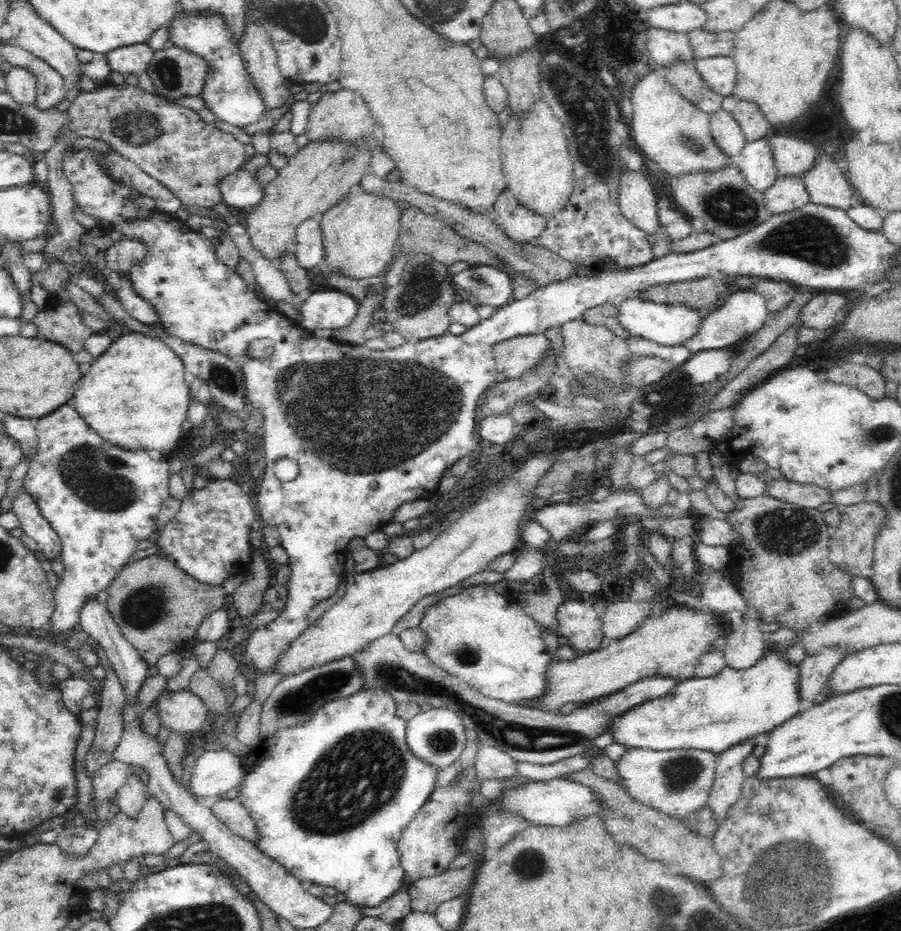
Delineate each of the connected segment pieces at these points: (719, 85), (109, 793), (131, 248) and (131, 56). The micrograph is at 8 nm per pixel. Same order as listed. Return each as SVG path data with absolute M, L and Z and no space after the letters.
M730 55L695 59L694 66L702 80L718 94L732 95L737 79L736 64Z
M112 759L99 768L91 778L93 791L90 796L95 804L110 800L116 797L117 790L126 782L128 775L132 773L138 775L139 772L140 767L137 765L127 765L118 759Z
M123 238L105 251L107 269L127 273L136 264L142 263L150 252L144 242Z
M148 41L121 46L120 48L107 52L110 72L121 72L123 76L128 74L140 74L146 71L152 62L152 47Z

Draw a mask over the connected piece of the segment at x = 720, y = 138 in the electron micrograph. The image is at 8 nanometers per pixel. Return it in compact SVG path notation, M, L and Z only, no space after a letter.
M720 107L710 114L709 121L715 142L722 147L722 151L738 159L747 142L738 121L732 117L732 113Z

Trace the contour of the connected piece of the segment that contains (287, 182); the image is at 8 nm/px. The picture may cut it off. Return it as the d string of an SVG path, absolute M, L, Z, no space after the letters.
M328 139L325 141L310 141L289 158L288 164L279 170L278 176L264 185L265 196L262 202L254 208L254 212L246 217L243 222L252 242L252 248L256 248L262 256L271 262L278 262L283 254L291 251L292 242L298 226L310 217L322 216L336 206L338 202L351 193L352 188L359 185L364 171L370 164L373 151L366 147L364 139L355 141L340 141L340 139Z

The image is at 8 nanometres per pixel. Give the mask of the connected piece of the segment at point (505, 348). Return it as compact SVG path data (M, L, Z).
M544 334L521 335L494 346L498 375L502 379L525 375L551 348L551 341Z

